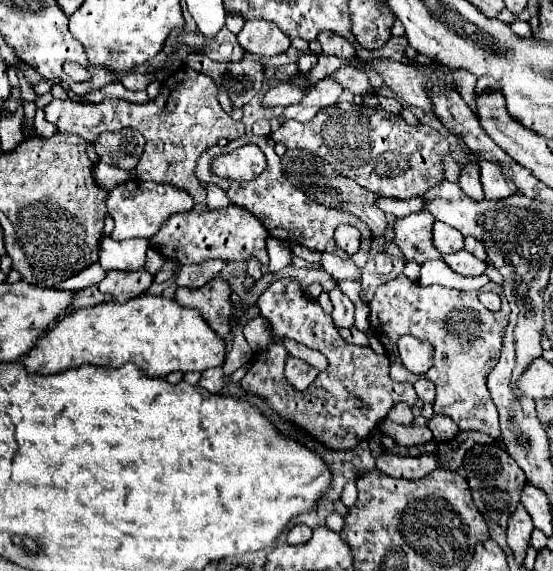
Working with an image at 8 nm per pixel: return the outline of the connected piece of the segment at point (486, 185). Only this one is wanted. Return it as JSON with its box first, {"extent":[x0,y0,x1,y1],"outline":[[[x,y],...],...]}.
{"extent":[479,159,517,199],"outline":[[[479,159],[479,165],[481,165],[481,183],[485,199],[507,199],[517,193],[513,181],[509,181],[499,167],[493,167],[493,163],[485,163],[483,159]]]}

